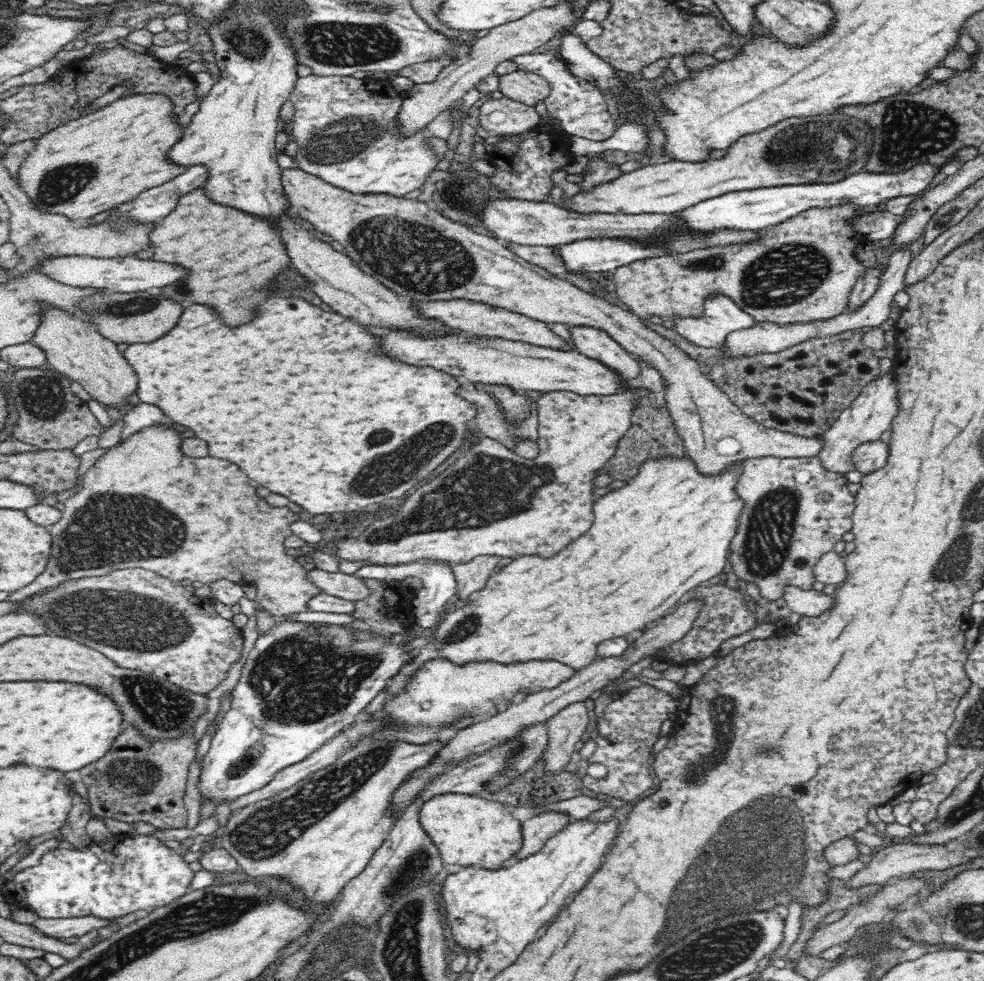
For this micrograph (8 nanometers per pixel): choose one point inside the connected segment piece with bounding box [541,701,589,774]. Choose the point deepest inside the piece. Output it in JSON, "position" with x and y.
{"position":[565,729]}

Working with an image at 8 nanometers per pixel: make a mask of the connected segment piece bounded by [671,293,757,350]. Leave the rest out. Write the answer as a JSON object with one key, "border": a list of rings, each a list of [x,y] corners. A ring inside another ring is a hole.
{"border":[[[716,293],[704,299],[701,317],[672,317],[674,332],[696,346],[721,350],[732,332],[752,328],[757,321],[730,297]]]}

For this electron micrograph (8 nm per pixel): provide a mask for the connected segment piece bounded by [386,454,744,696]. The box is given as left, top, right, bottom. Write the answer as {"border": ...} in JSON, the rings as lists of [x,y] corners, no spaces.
{"border":[[[686,454],[685,457],[656,457],[655,459],[646,459],[640,468],[640,472],[626,481],[623,487],[612,489],[611,492],[604,496],[600,496],[594,500],[593,513],[594,520],[591,527],[579,537],[576,537],[569,545],[559,550],[554,556],[544,558],[538,555],[519,556],[512,559],[511,563],[503,566],[498,573],[494,573],[488,579],[486,586],[482,590],[473,592],[468,596],[468,602],[462,608],[447,614],[444,621],[438,624],[433,639],[424,645],[420,650],[416,651],[416,656],[402,666],[402,670],[397,676],[389,679],[386,686],[386,692],[391,696],[396,696],[400,692],[406,690],[406,684],[410,682],[410,678],[414,676],[414,672],[422,669],[421,664],[431,658],[442,657],[450,659],[450,661],[463,665],[470,661],[494,661],[509,665],[515,662],[526,662],[531,660],[554,659],[562,664],[566,664],[576,671],[588,666],[596,658],[597,646],[603,640],[611,638],[626,637],[628,635],[636,635],[649,622],[660,619],[670,613],[681,600],[690,595],[694,588],[700,584],[704,584],[718,576],[722,572],[722,568],[728,562],[728,550],[730,550],[730,542],[736,534],[738,528],[738,518],[740,512],[744,508],[744,501],[736,493],[736,484],[738,484],[741,473],[743,472],[743,461],[736,461],[730,465],[722,474],[702,475],[698,472],[696,464]]]}

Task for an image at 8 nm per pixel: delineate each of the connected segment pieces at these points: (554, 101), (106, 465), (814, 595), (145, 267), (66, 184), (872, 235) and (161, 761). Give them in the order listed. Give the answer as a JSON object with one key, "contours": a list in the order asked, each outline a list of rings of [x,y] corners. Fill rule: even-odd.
{"contours":[[[[528,53],[512,58],[518,68],[543,76],[551,85],[551,93],[544,100],[549,114],[559,120],[559,126],[575,139],[591,142],[605,141],[616,130],[614,119],[608,113],[604,94],[597,86],[571,74],[566,63],[552,54]]],[[[156,423],[139,430],[126,440],[120,440],[117,445],[109,448],[104,455],[100,456],[94,465],[92,465],[92,468],[82,476],[82,488],[63,502],[64,511],[62,511],[60,520],[58,520],[56,524],[46,527],[50,535],[52,535],[50,560],[46,565],[46,570],[28,586],[8,593],[5,600],[12,602],[23,600],[34,593],[44,590],[44,588],[56,586],[68,579],[102,576],[111,573],[113,570],[120,569],[144,569],[157,572],[175,583],[179,583],[181,580],[198,580],[198,582],[209,584],[210,582],[214,582],[214,580],[226,579],[243,585],[254,585],[256,588],[256,604],[261,608],[265,608],[265,610],[275,617],[290,616],[290,614],[308,611],[308,600],[322,593],[322,589],[318,588],[318,586],[314,585],[314,583],[308,579],[307,576],[309,571],[306,570],[304,566],[300,565],[300,563],[296,561],[296,558],[286,553],[286,538],[292,534],[292,529],[290,529],[292,522],[300,520],[298,513],[292,512],[292,510],[286,508],[286,506],[284,506],[284,508],[272,508],[266,500],[262,500],[262,498],[256,494],[256,484],[254,484],[254,480],[250,480],[250,478],[248,478],[238,466],[234,466],[232,462],[222,460],[222,466],[208,466],[210,460],[184,456],[182,450],[180,450],[180,444],[182,444],[182,436],[180,436],[178,430],[172,430],[172,426],[162,426],[162,423]],[[132,498],[134,498],[136,504],[138,504],[138,498],[140,498],[140,502],[144,502],[144,500],[146,500],[146,504],[152,504],[152,502],[154,502],[154,506],[140,506],[140,510],[130,508],[130,506],[134,506],[134,502],[130,502]]],[[[786,585],[782,599],[788,608],[802,616],[818,616],[833,607],[833,598],[822,591],[802,590],[796,586]]],[[[55,257],[48,258],[38,267],[42,273],[62,284],[106,289],[114,293],[134,293],[144,291],[161,290],[164,286],[174,284],[176,280],[182,280],[188,270],[176,264],[168,262],[156,262],[154,260],[140,260],[136,257],[117,258],[92,258],[92,257]]],[[[162,93],[133,94],[120,97],[97,111],[92,111],[80,118],[56,127],[54,130],[36,139],[34,148],[28,151],[27,155],[22,158],[20,170],[18,170],[18,184],[20,188],[22,188],[24,193],[31,199],[32,205],[36,206],[39,210],[44,210],[49,214],[64,214],[69,220],[86,220],[101,212],[114,209],[120,204],[131,202],[131,200],[136,199],[142,191],[160,186],[185,171],[184,167],[172,163],[172,161],[168,159],[168,155],[166,155],[169,154],[170,148],[184,136],[184,127],[176,121],[177,116],[172,114],[172,108],[174,108],[174,103],[168,99],[168,96]]],[[[872,210],[864,212],[862,216],[856,216],[850,221],[850,225],[854,231],[864,235],[867,242],[872,242],[890,238],[896,232],[898,224],[902,222],[906,222],[902,216],[894,216],[887,211]]],[[[132,725],[125,730],[102,758],[80,770],[92,813],[122,822],[149,822],[158,829],[186,828],[188,812],[182,798],[199,744],[193,731],[176,740],[151,742]]]]}

